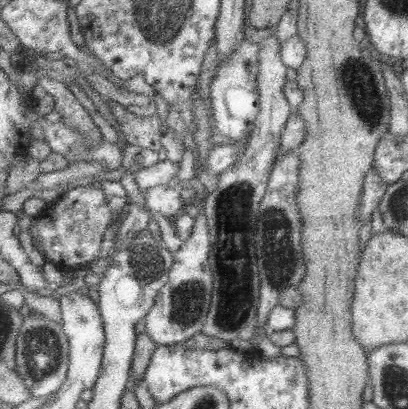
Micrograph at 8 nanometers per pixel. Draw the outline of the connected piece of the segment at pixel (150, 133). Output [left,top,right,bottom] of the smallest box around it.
[107,100,164,155]

